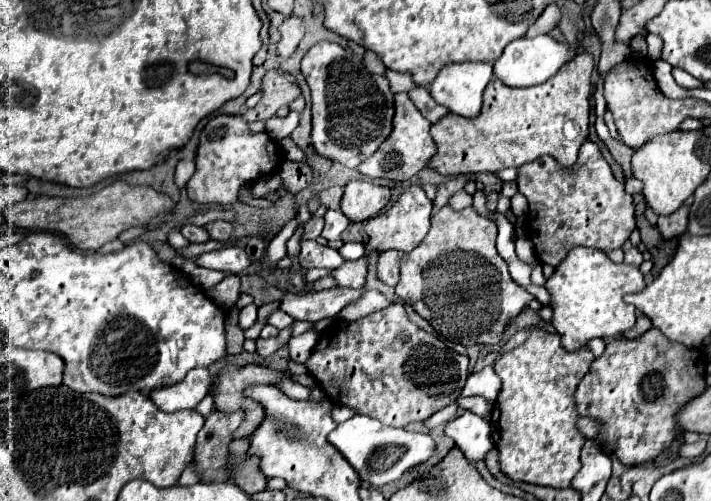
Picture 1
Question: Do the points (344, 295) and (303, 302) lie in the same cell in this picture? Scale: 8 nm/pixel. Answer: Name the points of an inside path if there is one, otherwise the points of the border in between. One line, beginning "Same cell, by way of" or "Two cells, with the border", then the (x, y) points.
Same cell, by way of (322, 296)

